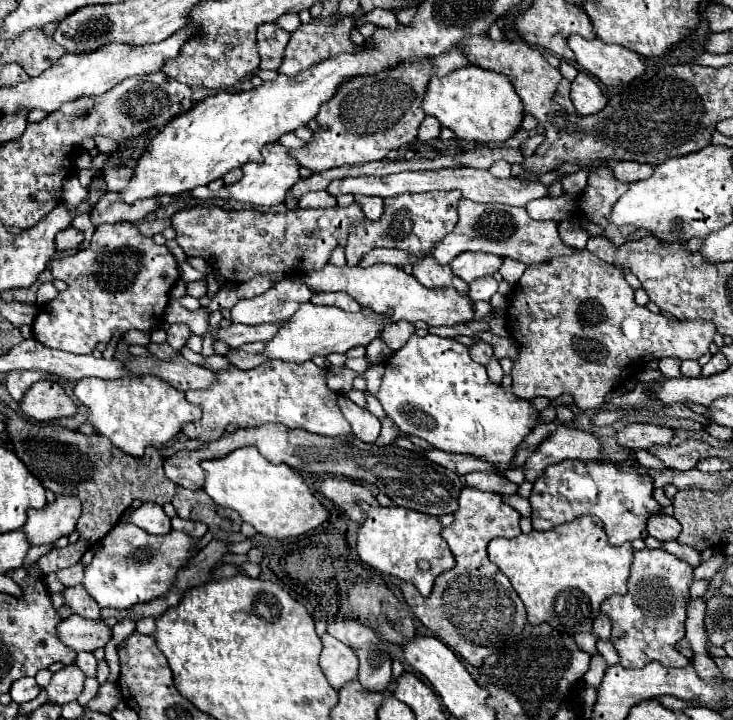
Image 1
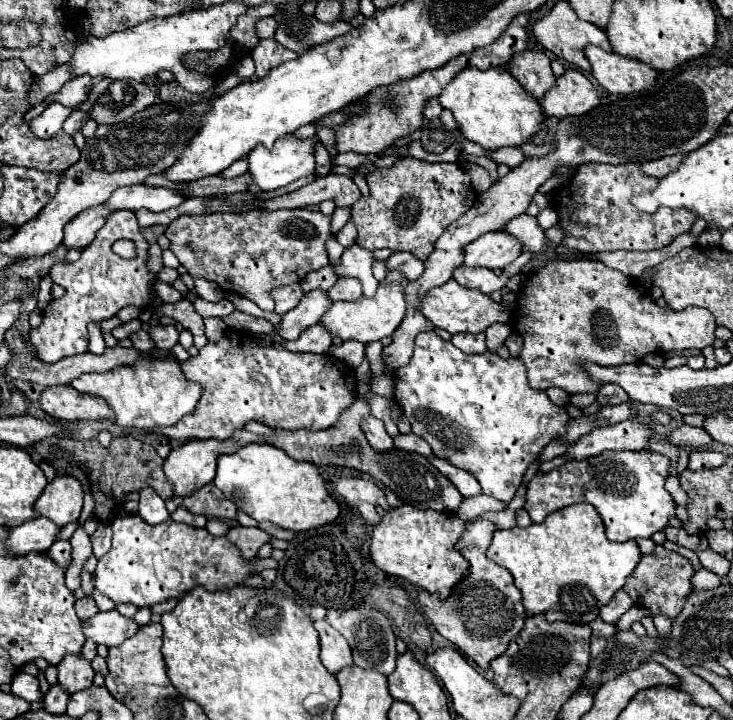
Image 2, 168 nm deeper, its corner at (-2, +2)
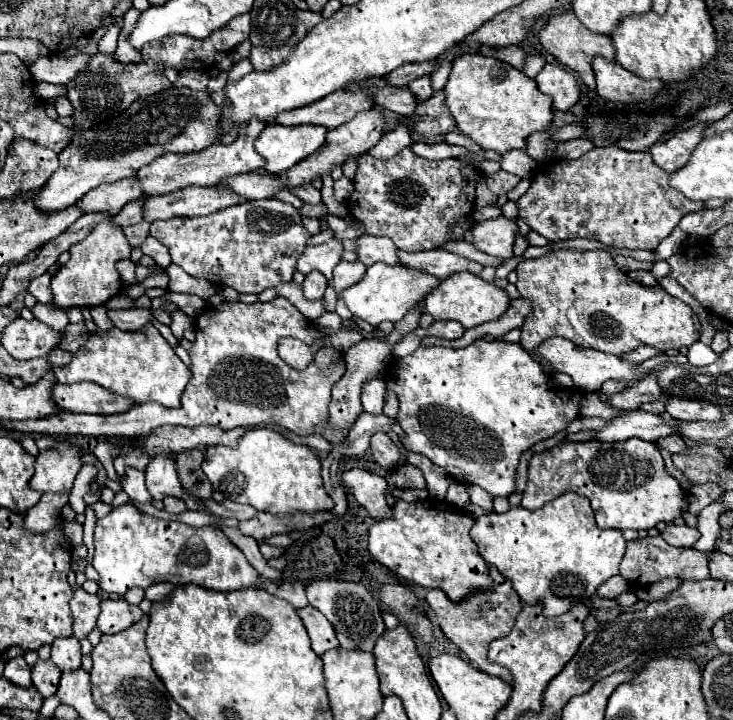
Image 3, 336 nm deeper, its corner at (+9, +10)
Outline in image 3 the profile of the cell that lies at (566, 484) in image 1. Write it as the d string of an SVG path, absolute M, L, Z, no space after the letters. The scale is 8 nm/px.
M628 439L620 443L558 443L538 453L528 465L528 483L522 495L522 507L534 511L566 491L580 493L590 499L600 529L650 529L660 521L674 521L684 507L682 489L664 469L658 447L650 441Z

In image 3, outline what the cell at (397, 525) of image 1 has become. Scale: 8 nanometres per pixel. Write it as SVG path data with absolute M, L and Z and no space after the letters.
M398 499L392 507L392 517L380 519L370 527L368 551L378 563L402 579L426 589L442 589L452 601L460 601L468 591L488 589L488 585L492 585L486 561L468 535L472 525L474 519L454 509L450 503L430 499L428 505L426 501L408 503Z

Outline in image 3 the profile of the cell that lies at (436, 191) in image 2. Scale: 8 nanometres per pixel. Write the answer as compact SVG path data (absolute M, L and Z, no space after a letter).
M408 147L402 149L392 159L376 159L368 153L358 157L358 169L354 177L354 193L350 195L350 211L358 223L362 223L366 235L386 235L394 241L400 251L418 253L436 249L446 241L448 225L456 215L468 215L474 209L474 189L476 189L478 171L460 163L458 159L444 161L428 161L424 157L414 155Z

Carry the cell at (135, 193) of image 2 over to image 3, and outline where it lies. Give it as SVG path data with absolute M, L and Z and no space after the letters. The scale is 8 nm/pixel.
M252 119L244 129L240 129L236 141L228 147L222 143L214 143L208 149L202 149L198 153L166 153L164 157L158 157L156 161L146 165L138 173L138 183L142 187L142 193L146 197L158 197L158 195L174 193L190 185L212 187L212 185L218 185L222 179L236 177L240 173L248 173L262 167L264 159L254 151L254 145L252 145L262 129L264 129L264 123Z

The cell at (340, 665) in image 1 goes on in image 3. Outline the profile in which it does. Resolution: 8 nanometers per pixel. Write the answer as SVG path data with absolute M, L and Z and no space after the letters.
M304 607L298 609L298 615L308 631L308 637L312 641L312 649L322 657L326 651L336 649L338 647L338 639L334 633L334 627L330 625L330 621L326 621L324 615L320 615L314 607Z

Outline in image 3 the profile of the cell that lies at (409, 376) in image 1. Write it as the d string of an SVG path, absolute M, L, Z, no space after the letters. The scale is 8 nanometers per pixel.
M478 339L464 349L420 345L414 353L396 359L384 381L386 387L394 391L400 401L396 421L404 429L404 447L414 453L426 455L434 465L442 467L456 481L478 485L494 497L508 497L514 493L514 479L520 455L534 443L556 435L572 419L576 419L576 407L582 397L580 391L576 391L574 395L572 391L550 389L550 377L518 343L488 343L484 339Z

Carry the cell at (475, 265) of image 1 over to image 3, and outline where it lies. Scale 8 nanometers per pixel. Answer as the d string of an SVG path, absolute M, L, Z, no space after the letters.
M506 217L478 221L472 227L472 245L492 257L510 259L514 257L512 245L514 245L516 233L518 233L516 221Z

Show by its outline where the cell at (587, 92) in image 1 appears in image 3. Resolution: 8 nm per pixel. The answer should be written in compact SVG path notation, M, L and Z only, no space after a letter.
M546 63L536 75L536 85L542 93L552 97L552 107L558 111L568 111L580 99L580 87L574 75L560 65Z

